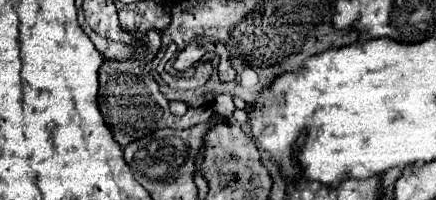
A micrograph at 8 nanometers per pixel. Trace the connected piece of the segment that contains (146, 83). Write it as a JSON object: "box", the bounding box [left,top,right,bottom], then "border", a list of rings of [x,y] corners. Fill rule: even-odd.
{"box":[99,31,213,147],"border":[[[149,31],[145,35],[143,43],[147,49],[145,59],[139,59],[139,61],[135,61],[135,59],[105,61],[99,69],[99,109],[101,109],[109,129],[113,131],[115,141],[121,147],[129,145],[131,141],[135,141],[147,133],[153,133],[155,129],[163,129],[165,123],[167,123],[167,127],[185,129],[185,127],[193,127],[197,123],[205,123],[213,115],[211,107],[207,107],[207,109],[191,107],[185,117],[177,117],[171,113],[169,99],[159,91],[159,85],[151,77],[147,77],[147,71],[145,71],[145,63],[151,61],[155,57],[155,53],[159,51],[159,45],[161,45],[159,31]],[[165,115],[167,115],[167,121],[165,121]],[[173,117],[175,117],[175,123],[173,123]]]}

